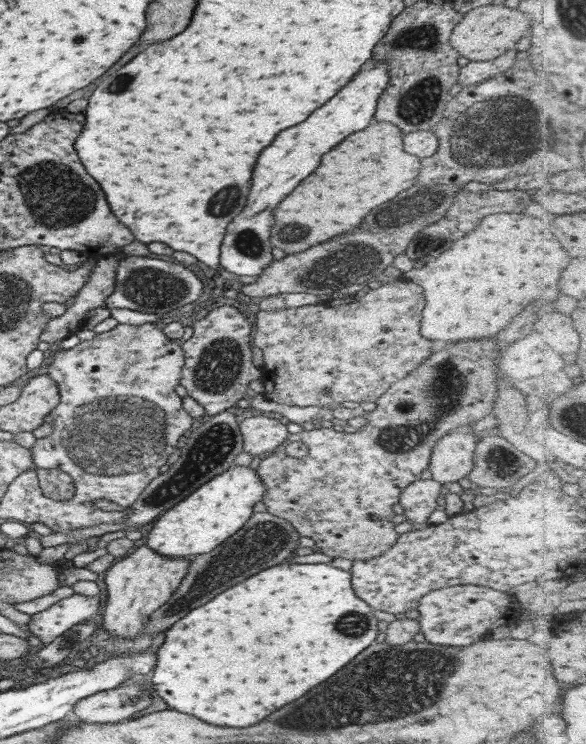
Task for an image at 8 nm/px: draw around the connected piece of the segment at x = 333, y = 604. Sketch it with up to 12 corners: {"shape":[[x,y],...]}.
{"shape":[[277,564],[165,632],[149,686],[247,728],[380,634],[350,571]]}

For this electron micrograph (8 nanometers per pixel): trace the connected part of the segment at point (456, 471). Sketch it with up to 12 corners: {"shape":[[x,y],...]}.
{"shape":[[457,426],[431,446],[428,469],[440,485],[473,468],[477,436]]}

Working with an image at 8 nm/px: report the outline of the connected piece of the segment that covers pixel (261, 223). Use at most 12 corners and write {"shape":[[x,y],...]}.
{"shape":[[387,64],[361,70],[267,146],[218,265],[258,276],[274,262],[273,208],[347,134],[373,122]]}

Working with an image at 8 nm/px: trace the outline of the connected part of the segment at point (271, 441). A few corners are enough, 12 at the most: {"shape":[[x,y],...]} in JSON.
{"shape":[[265,415],[238,423],[242,450],[275,450],[287,437],[285,421]]}

